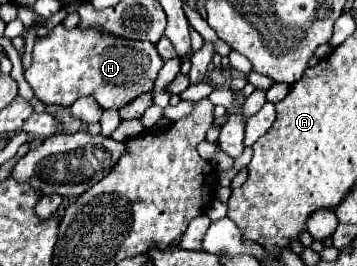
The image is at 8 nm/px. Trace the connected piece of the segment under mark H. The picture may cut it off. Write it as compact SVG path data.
M58 24L48 36L38 38L32 50L30 68L24 70L24 78L34 90L36 98L46 106L60 104L70 106L82 96L92 96L104 110L122 108L144 92L152 90L162 58L154 44L148 40L124 40L110 36L100 28L66 28Z

